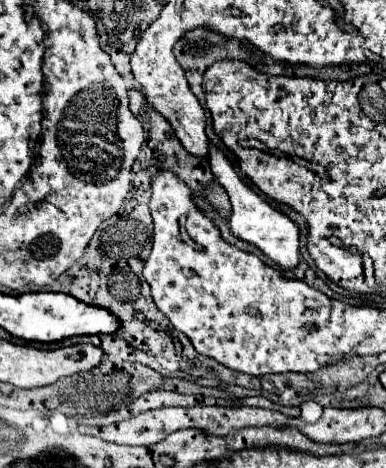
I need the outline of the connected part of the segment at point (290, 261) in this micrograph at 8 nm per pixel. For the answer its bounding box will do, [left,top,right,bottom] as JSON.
[208,142,300,268]

